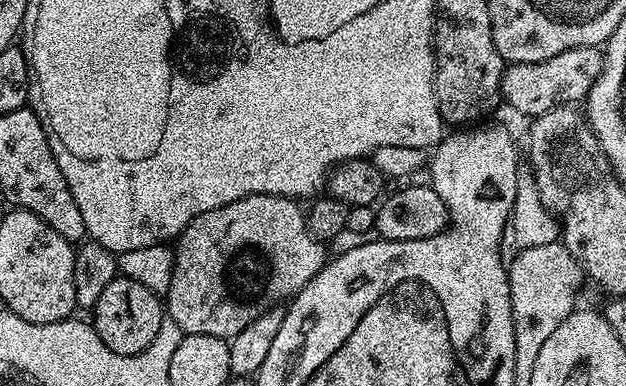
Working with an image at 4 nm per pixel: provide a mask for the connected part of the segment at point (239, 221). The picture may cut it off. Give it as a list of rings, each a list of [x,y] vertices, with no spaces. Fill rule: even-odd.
[[[255,194],[247,198],[239,198],[235,202],[227,202],[227,206],[207,210],[207,214],[199,214],[181,231],[181,235],[176,237],[175,245],[177,244],[177,248],[175,246],[173,252],[173,273],[167,291],[167,316],[168,319],[176,322],[184,335],[207,334],[228,342],[239,334],[239,330],[247,330],[247,326],[251,322],[255,322],[255,318],[259,318],[263,313],[268,312],[270,308],[280,305],[282,303],[280,300],[286,299],[285,301],[288,301],[296,296],[297,293],[303,290],[303,286],[307,286],[307,282],[311,282],[311,278],[315,278],[315,274],[319,274],[319,270],[327,262],[327,248],[322,241],[316,240],[309,233],[309,227],[305,221],[306,213],[297,204],[300,203],[288,196]]]

